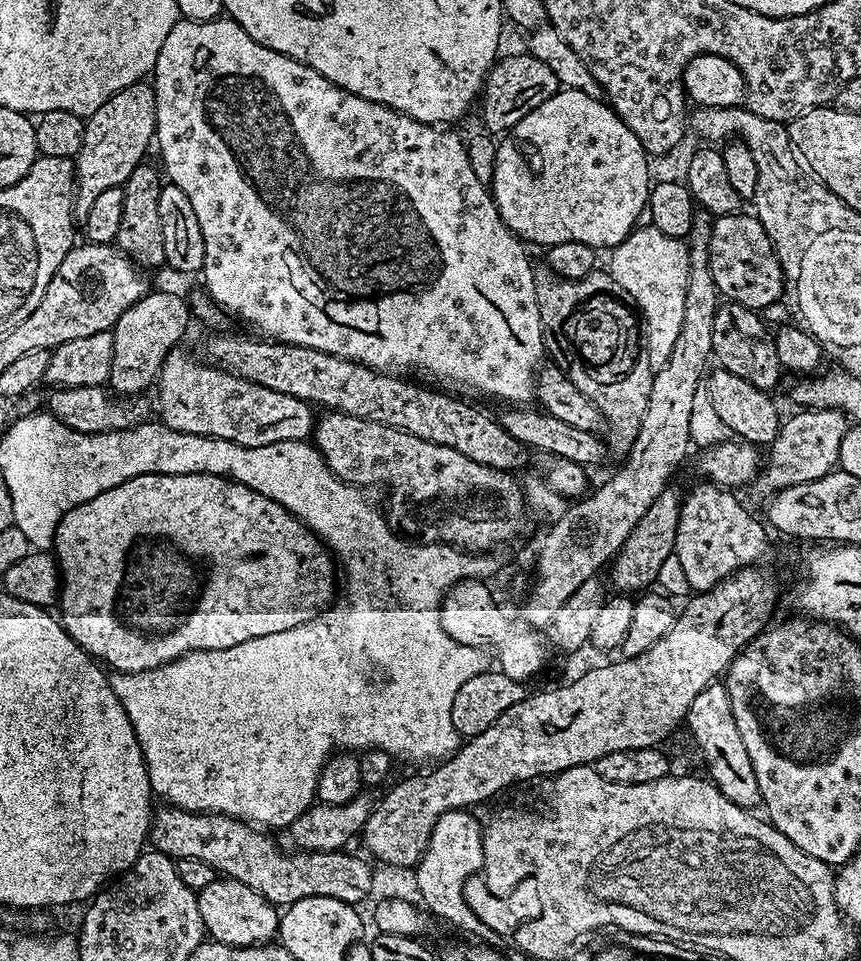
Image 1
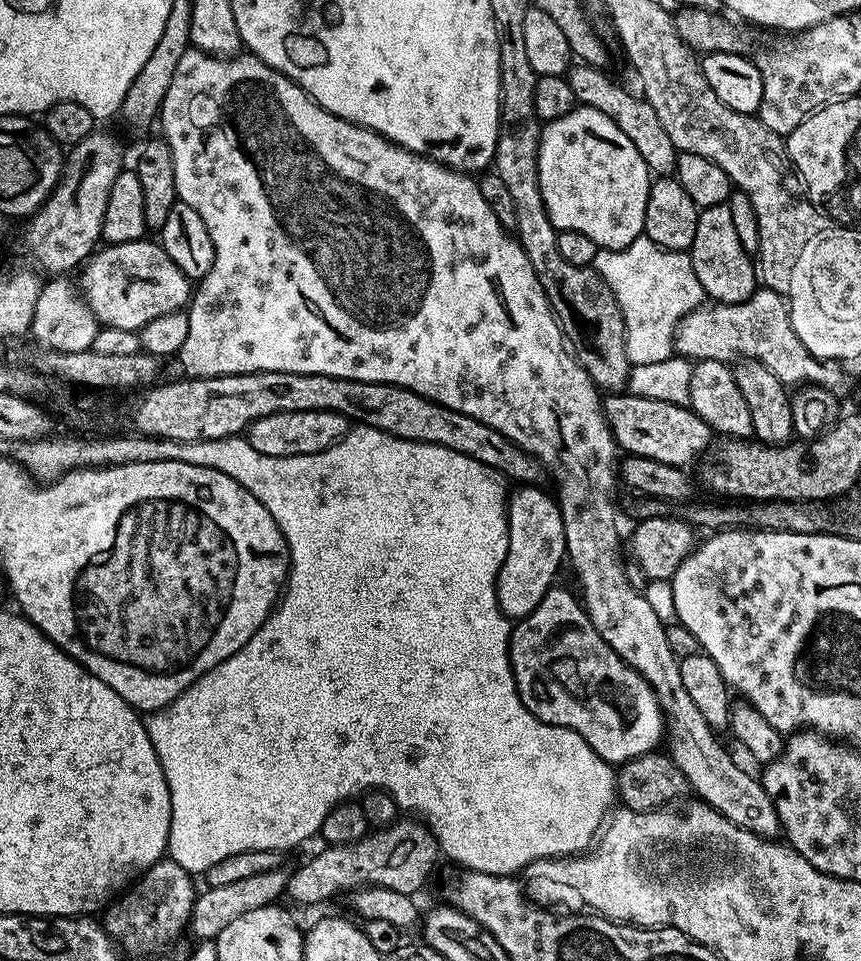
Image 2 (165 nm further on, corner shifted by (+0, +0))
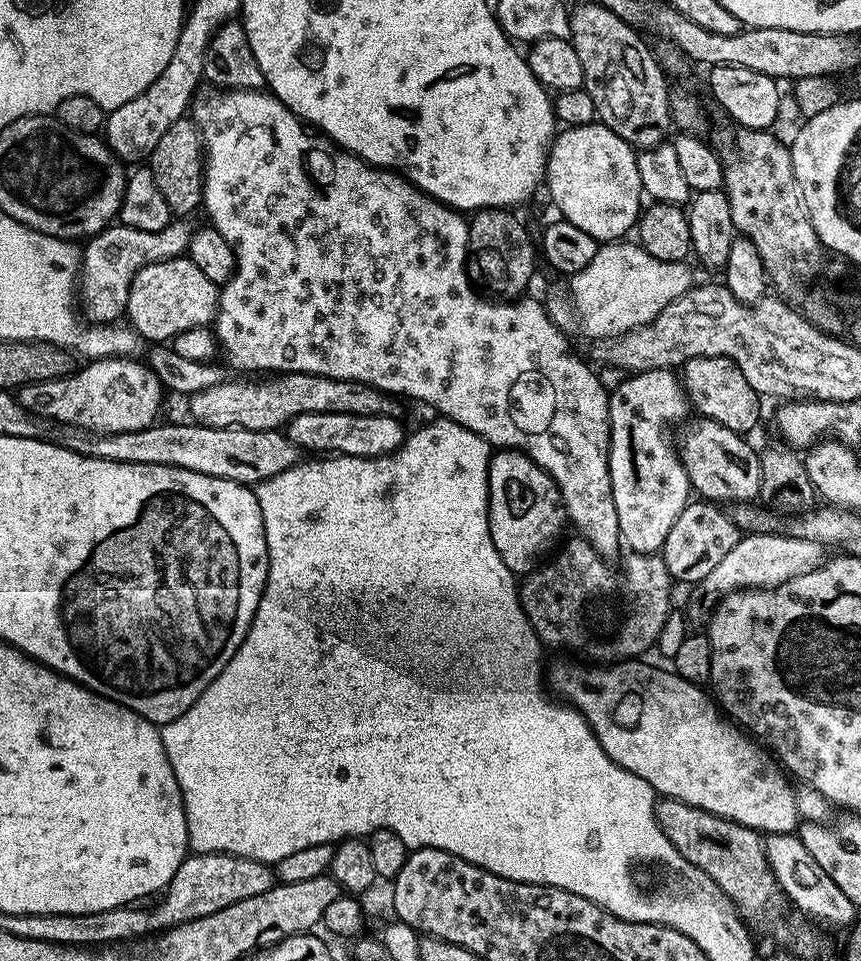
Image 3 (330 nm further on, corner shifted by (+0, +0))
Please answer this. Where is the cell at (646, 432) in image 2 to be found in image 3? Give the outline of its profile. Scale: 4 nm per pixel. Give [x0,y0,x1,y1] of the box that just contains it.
[678,419,762,506]

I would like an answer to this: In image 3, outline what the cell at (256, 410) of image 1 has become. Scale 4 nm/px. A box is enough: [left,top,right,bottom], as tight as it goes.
[286,414,406,456]

